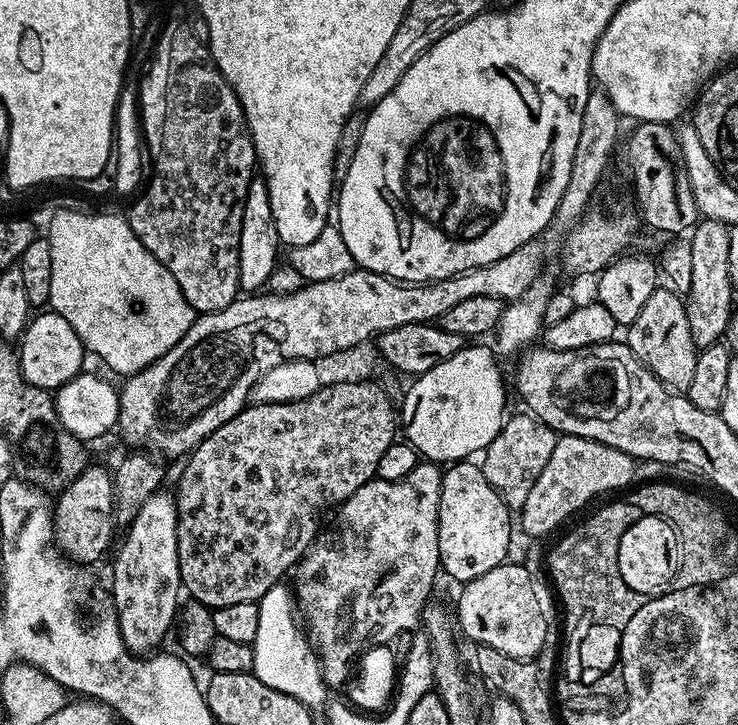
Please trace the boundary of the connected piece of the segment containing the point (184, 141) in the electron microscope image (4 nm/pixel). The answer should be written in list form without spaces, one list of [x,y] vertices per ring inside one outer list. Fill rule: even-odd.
[[[169,19],[166,24],[156,44],[156,57],[148,68],[144,89],[138,92],[142,140],[147,155],[152,155],[152,181],[144,193],[141,191],[135,197],[136,205],[126,212],[126,219],[134,234],[138,234],[138,242],[174,274],[174,282],[178,282],[186,302],[200,314],[217,312],[230,306],[240,292],[238,246],[246,190],[250,190],[258,164],[256,148],[242,106],[212,61],[207,43],[195,36],[191,23]]]

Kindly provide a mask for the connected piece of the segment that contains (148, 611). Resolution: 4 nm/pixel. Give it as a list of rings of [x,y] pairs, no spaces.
[[[161,490],[146,500],[142,509],[127,525],[125,531],[127,534],[114,560],[110,595],[116,608],[119,634],[122,636],[125,648],[132,654],[148,654],[144,652],[158,647],[171,624],[175,623],[180,608],[182,585],[178,570],[177,506],[175,497],[171,493],[166,494],[166,492]]]

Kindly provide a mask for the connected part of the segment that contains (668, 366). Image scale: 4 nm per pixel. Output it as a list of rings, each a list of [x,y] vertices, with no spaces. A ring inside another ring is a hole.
[[[657,286],[654,294],[642,306],[638,318],[627,325],[626,343],[638,360],[644,363],[657,378],[677,393],[687,393],[694,375],[694,362],[698,351],[694,338],[690,334],[690,318],[685,301],[673,292],[671,287]]]

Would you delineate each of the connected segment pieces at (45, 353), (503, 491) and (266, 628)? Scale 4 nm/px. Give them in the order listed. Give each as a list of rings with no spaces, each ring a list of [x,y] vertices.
[[[51,310],[44,311],[41,316],[33,315],[29,319],[28,327],[18,341],[20,369],[27,384],[45,390],[57,390],[82,372],[86,349],[78,334],[74,334],[74,326],[70,326],[66,318]]]
[[[531,414],[523,415],[509,415],[501,426],[501,432],[482,452],[486,482],[494,486],[494,490],[510,510],[519,510],[526,502],[534,482],[538,482],[538,474],[542,474],[546,462],[550,462],[550,454],[554,454],[558,439],[558,433],[550,426],[546,426]]]
[[[287,583],[275,584],[258,601],[258,634],[252,643],[254,666],[252,672],[266,686],[274,690],[282,690],[282,694],[290,694],[294,698],[307,701],[309,705],[329,703],[330,689],[324,682],[324,675],[320,673],[320,658],[316,655],[305,629],[296,621],[298,605],[294,599],[294,592]]]

